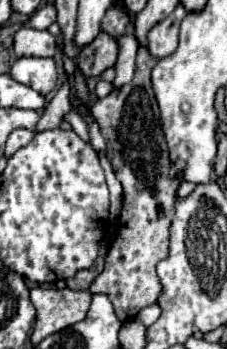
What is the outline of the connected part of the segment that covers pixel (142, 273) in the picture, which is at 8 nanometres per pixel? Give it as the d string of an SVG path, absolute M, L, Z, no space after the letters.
M140 46L132 82L96 100L92 106L100 134L106 140L106 154L124 188L124 202L104 270L92 282L90 292L108 294L122 322L132 320L136 312L154 304L160 296L162 286L156 276L156 262L168 256L170 222L174 216L174 202L178 200L174 192L180 186L180 180L168 178L168 148L162 134L158 102L150 84L150 72L156 62L158 58L154 58L146 46Z

